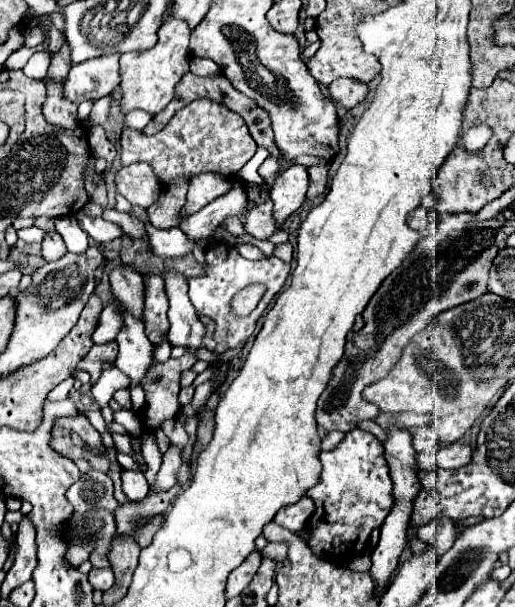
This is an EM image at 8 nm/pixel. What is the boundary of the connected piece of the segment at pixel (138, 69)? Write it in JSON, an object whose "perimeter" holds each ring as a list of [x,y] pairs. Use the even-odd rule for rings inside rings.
{"perimeter":[[[165,18],[163,26],[159,28],[159,40],[153,48],[143,52],[129,52],[121,56],[121,106],[123,112],[129,112],[133,108],[143,108],[151,114],[161,112],[169,100],[173,98],[173,88],[189,72],[189,38],[191,30],[187,22],[181,22],[179,18]]]}

